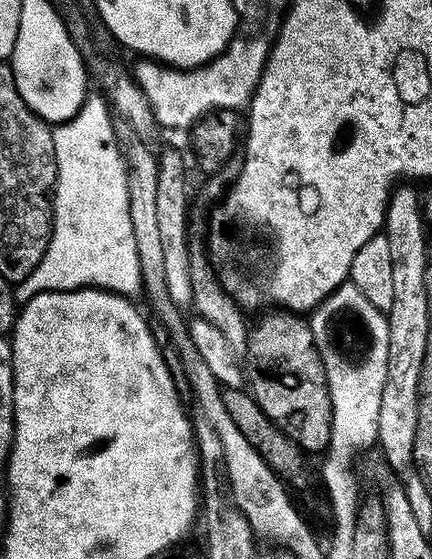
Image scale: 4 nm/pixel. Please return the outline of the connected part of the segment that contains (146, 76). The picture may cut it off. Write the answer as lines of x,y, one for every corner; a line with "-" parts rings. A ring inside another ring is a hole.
231,44
215,60
196,68
173,68
151,58
137,59
134,79
142,94
146,94
146,102
150,102
150,110
161,129
188,130
197,120
217,108
243,109
256,91
267,60
268,55
262,46
254,46
254,50
248,50
241,44

